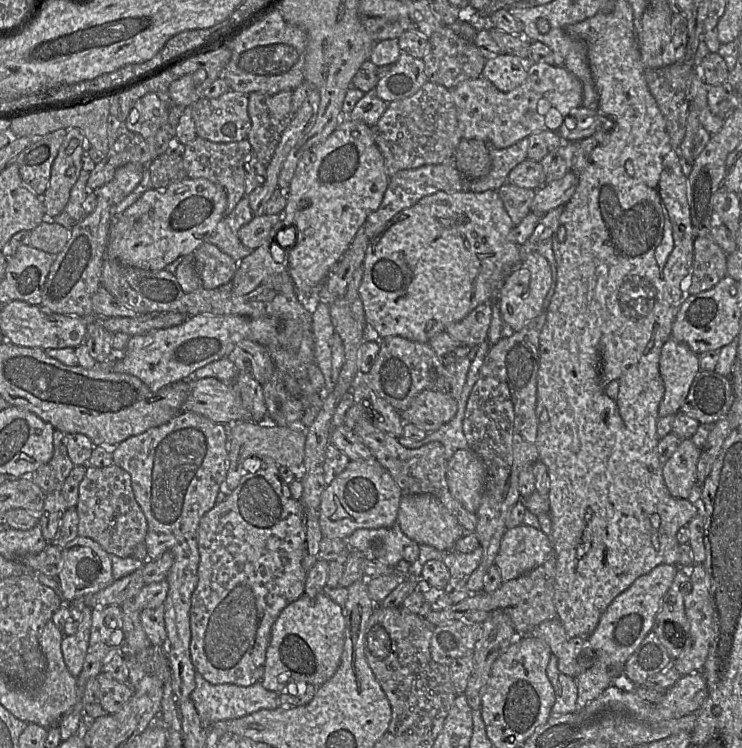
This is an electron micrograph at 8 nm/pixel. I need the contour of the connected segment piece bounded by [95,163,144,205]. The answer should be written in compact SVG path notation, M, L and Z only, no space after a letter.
M128 163L117 169L113 179L95 190L95 193L110 200L113 205L117 205L139 185L143 174L142 164Z

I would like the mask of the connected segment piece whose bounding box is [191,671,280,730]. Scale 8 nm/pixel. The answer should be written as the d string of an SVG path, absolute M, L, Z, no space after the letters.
M195 671L195 688L191 693L191 699L201 723L207 730L217 721L240 718L260 709L275 709L280 706L279 693L267 690L262 686L261 681L250 686L214 685L206 681L197 671Z

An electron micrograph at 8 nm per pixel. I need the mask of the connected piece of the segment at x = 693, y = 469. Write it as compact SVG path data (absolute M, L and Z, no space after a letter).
M691 438L682 439L668 461L663 464L663 478L670 494L679 499L688 499L697 482L697 463L701 448Z

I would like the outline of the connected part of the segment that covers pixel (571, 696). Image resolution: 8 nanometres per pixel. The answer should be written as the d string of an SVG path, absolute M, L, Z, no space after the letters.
M551 654L546 668L547 676L555 692L555 702L551 709L553 716L577 710L578 686L573 677L560 671L558 658Z

